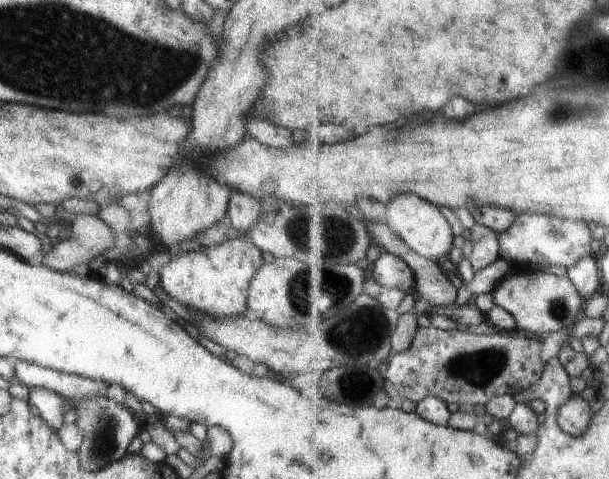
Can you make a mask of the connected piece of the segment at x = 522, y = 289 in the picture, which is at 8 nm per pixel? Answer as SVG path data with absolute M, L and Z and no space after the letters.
M513 271L503 279L491 293L495 305L507 309L515 315L519 332L536 338L547 337L550 333L574 326L584 315L586 299L568 274L557 275L535 272Z

